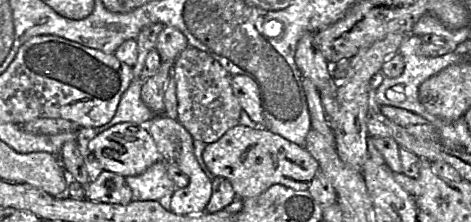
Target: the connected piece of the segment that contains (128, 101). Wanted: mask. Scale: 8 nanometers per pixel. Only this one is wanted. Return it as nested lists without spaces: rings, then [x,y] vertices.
[[[141,79],[133,80],[128,89],[123,93],[120,102],[118,104],[116,113],[114,117],[109,122],[111,127],[118,123],[130,122],[137,125],[146,125],[155,115],[164,115],[164,114],[155,114],[152,112],[142,101],[141,99],[141,89],[143,86],[143,81]]]

